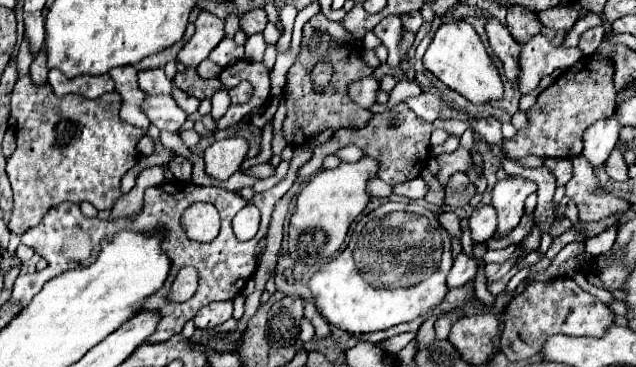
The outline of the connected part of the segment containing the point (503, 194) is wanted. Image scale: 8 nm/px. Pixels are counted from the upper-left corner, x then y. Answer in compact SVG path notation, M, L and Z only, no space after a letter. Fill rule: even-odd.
M514 175L496 183L492 189L492 205L500 215L498 233L510 233L524 215L524 201L530 193L536 193L536 181Z

